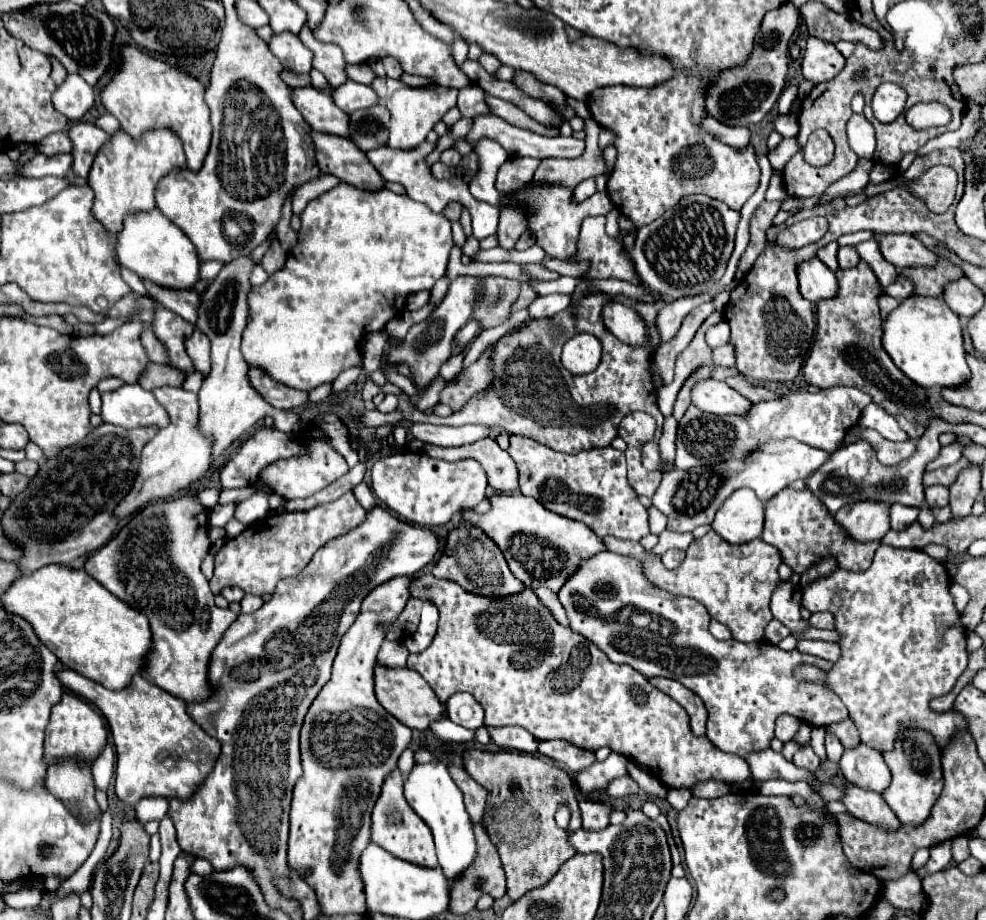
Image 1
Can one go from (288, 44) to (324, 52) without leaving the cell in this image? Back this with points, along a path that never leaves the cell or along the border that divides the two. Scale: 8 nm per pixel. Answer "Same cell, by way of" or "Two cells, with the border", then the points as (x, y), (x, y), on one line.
Two cells, with the border (299, 36), (301, 38), (301, 41), (304, 43), (304, 46), (307, 46), (308, 50), (312, 51), (312, 68)

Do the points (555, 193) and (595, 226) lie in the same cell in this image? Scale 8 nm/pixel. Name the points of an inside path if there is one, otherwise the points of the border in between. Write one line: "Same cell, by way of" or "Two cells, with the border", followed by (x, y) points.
Two cells, with the border (569, 261), (570, 258), (575, 256), (576, 244), (583, 221), (594, 214), (603, 213)

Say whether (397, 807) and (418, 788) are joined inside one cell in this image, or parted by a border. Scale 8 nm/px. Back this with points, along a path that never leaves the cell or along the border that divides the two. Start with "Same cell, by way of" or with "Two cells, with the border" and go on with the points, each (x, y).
Two cells, with the border (405, 777), (404, 798), (407, 800), (408, 806), (411, 806), (412, 810), (428, 825), (428, 830), (432, 831), (438, 866)

